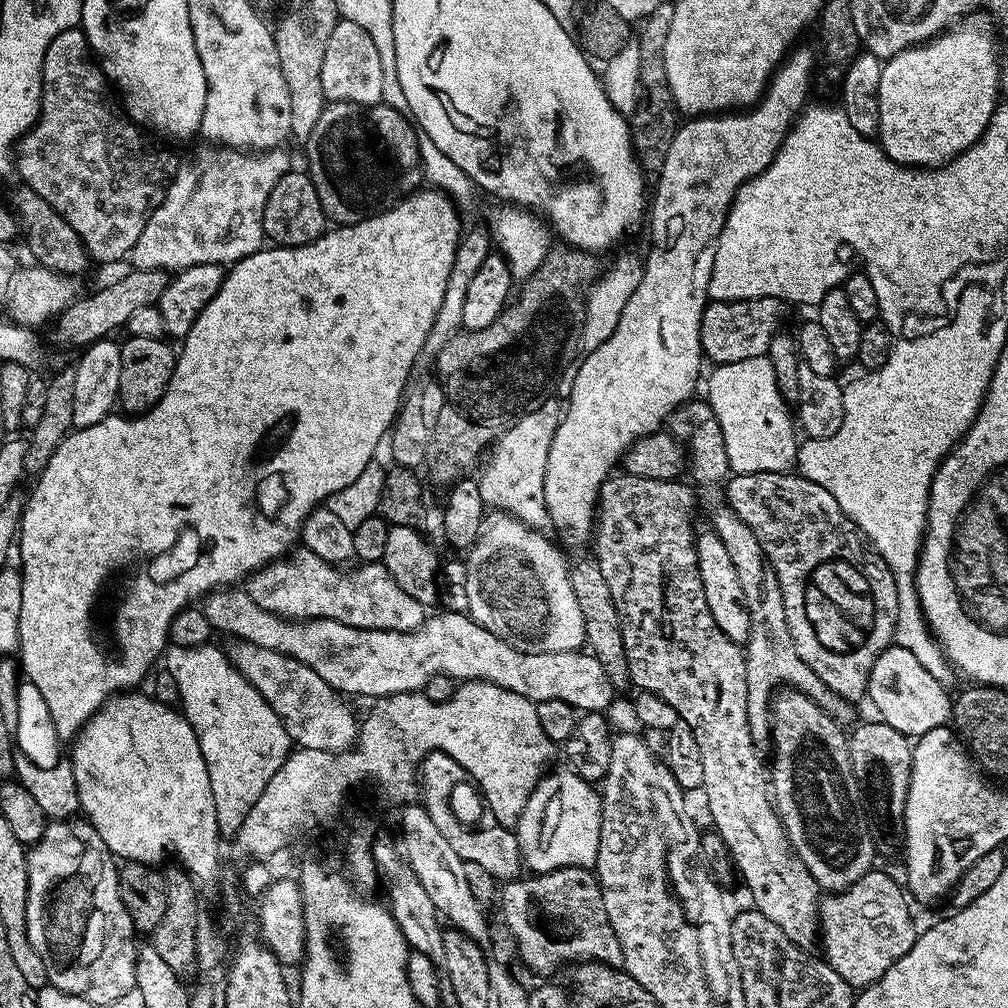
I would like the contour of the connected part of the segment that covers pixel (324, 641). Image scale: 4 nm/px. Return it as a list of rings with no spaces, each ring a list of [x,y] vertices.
[[[228,587],[203,597],[202,607],[210,626],[217,633],[225,632],[228,638],[254,642],[254,646],[264,646],[266,650],[276,650],[278,654],[293,656],[298,662],[310,666],[318,678],[322,678],[341,694],[352,696],[372,696],[383,698],[410,692],[419,693],[435,675],[448,675],[454,681],[489,680],[494,686],[502,686],[522,698],[538,705],[551,700],[566,702],[573,710],[603,713],[612,704],[614,689],[602,662],[587,651],[559,652],[558,654],[530,654],[510,646],[490,630],[478,626],[467,611],[442,612],[438,616],[429,615],[424,623],[412,632],[386,632],[373,628],[355,628],[337,620],[294,620],[279,616],[270,610],[262,610],[246,590]]]

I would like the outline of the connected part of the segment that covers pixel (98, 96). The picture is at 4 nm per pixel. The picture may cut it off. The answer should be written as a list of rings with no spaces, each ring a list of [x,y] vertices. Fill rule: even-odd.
[[[79,27],[62,30],[62,34],[46,46],[42,74],[44,90],[40,94],[40,116],[20,137],[14,149],[15,171],[18,176],[20,172],[19,179],[28,184],[34,194],[42,194],[42,198],[46,198],[46,202],[74,226],[93,261],[112,264],[123,256],[125,259],[138,242],[138,234],[142,234],[150,214],[168,193],[168,187],[176,177],[178,159],[170,149],[155,144],[151,140],[153,137],[142,131],[141,125],[128,119],[117,97],[116,100],[112,97],[113,89]]]

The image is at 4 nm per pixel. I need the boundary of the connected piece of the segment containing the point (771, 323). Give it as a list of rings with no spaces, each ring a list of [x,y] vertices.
[[[780,299],[711,301],[704,308],[700,327],[700,344],[713,365],[742,362],[767,355],[769,343],[781,329],[785,303]]]

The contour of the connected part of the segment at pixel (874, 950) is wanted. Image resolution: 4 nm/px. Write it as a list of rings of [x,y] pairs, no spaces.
[[[879,870],[870,871],[854,886],[821,899],[819,939],[822,944],[824,940],[822,959],[853,990],[869,988],[894,966],[894,962],[898,962],[898,958],[902,958],[902,954],[910,954],[918,927],[912,921],[907,899],[901,881],[899,884],[894,877]]]

